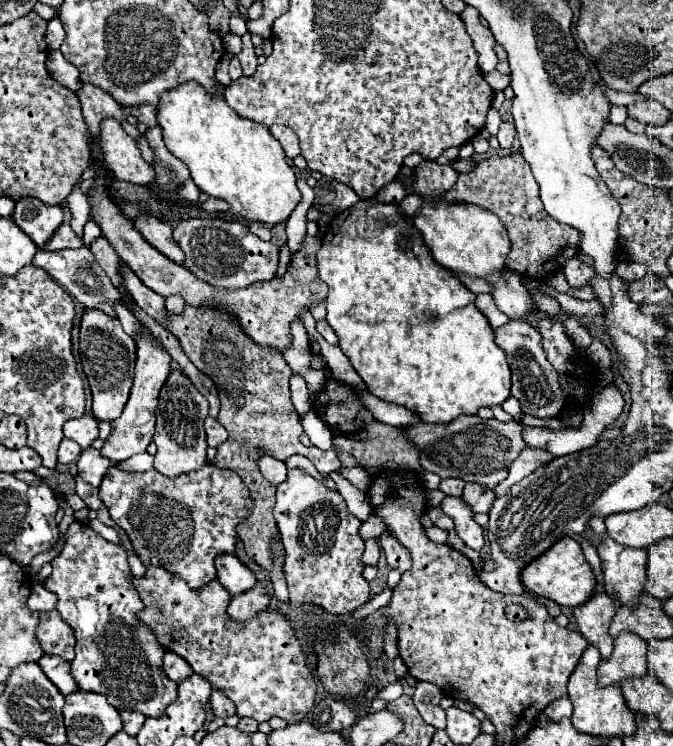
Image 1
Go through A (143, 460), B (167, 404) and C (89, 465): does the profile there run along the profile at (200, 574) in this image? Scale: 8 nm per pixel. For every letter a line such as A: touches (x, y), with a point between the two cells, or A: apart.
A: touches (131, 471)
B: touches (181, 474)
C: touches (105, 475)

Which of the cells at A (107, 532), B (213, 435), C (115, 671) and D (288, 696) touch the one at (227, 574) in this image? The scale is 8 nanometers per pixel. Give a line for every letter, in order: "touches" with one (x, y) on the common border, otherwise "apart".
A: apart
B: apart
C: apart
D: touches (224, 587)

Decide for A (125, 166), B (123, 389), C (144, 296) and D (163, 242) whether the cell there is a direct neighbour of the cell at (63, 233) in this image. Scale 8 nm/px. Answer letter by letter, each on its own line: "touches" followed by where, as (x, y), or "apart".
A: apart
B: apart
C: apart
D: apart

